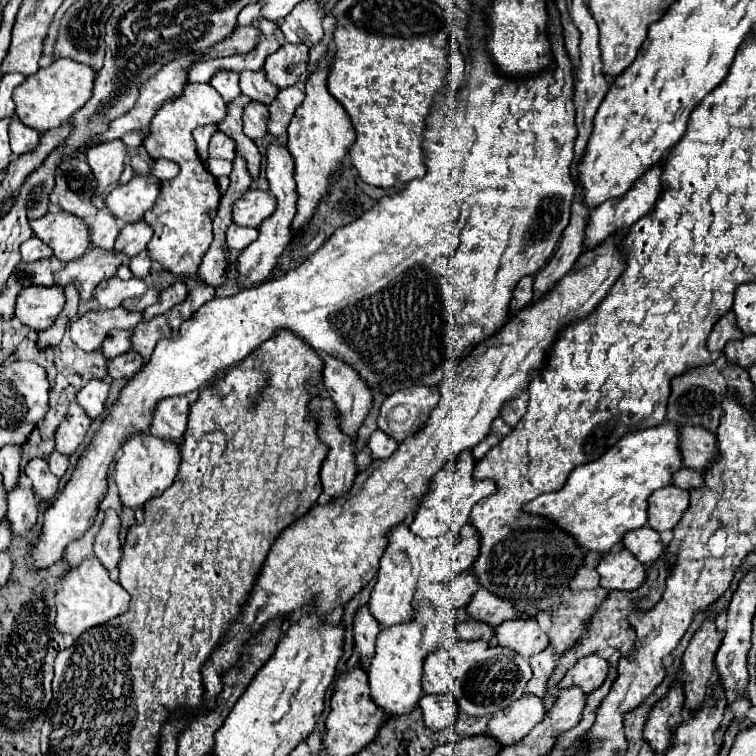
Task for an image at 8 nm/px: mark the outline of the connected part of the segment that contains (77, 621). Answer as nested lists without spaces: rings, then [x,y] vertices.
[[[85,558],[77,568],[69,570],[61,578],[61,588],[55,596],[57,606],[57,628],[63,634],[71,634],[73,638],[79,638],[85,630],[93,626],[101,626],[129,610],[131,596],[109,578],[107,570],[97,558]]]

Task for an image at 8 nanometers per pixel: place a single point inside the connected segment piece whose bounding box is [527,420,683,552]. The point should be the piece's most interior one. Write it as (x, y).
(601, 500)

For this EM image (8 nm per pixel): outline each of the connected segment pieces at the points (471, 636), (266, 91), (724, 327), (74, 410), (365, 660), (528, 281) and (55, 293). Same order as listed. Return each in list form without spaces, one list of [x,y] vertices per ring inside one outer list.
[[[467,620],[467,622],[461,622],[461,624],[455,624],[455,632],[457,632],[457,638],[461,640],[491,640],[491,632],[493,628],[487,626],[487,624],[479,624],[475,620]]]
[[[259,70],[259,72],[241,72],[241,80],[239,80],[239,88],[245,96],[249,96],[251,100],[255,102],[261,102],[261,104],[271,104],[275,100],[275,96],[279,94],[279,88],[273,86],[271,82],[267,82],[265,78],[265,72]]]
[[[727,312],[711,330],[709,338],[707,338],[707,348],[709,352],[721,352],[725,348],[727,342],[731,340],[741,340],[743,332],[737,328],[735,324],[735,314]]]
[[[73,402],[61,428],[57,428],[55,432],[55,450],[65,456],[71,456],[77,450],[77,446],[83,442],[89,426],[91,426],[91,418],[83,412],[83,408],[79,408],[77,402]]]
[[[363,606],[357,610],[355,624],[353,624],[353,638],[355,638],[355,648],[359,650],[359,666],[367,672],[371,666],[371,658],[375,656],[375,640],[379,634],[379,626],[369,614],[369,608]]]
[[[523,276],[519,280],[519,284],[515,286],[513,300],[511,300],[511,310],[527,306],[531,302],[531,298],[533,298],[533,278],[531,276]]]
[[[31,286],[19,292],[15,316],[33,330],[49,328],[65,306],[61,286]]]

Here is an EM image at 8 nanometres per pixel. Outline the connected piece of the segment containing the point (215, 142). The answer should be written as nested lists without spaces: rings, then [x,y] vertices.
[[[217,130],[209,142],[209,158],[233,160],[235,158],[235,140],[231,140],[227,134]]]

